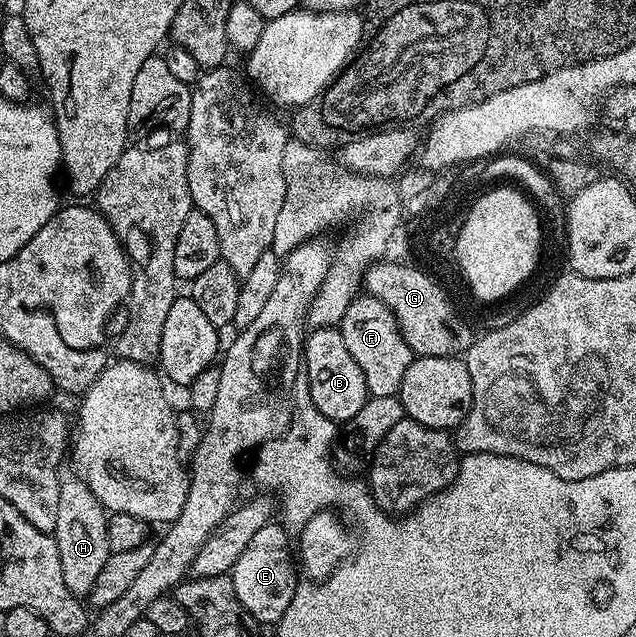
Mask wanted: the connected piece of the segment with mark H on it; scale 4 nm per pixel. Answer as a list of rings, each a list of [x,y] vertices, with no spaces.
[[[74,476],[61,477],[60,506],[56,506],[56,526],[52,535],[60,550],[60,567],[68,590],[73,596],[86,598],[111,554],[106,525],[108,513],[96,494],[86,487],[85,480]]]

